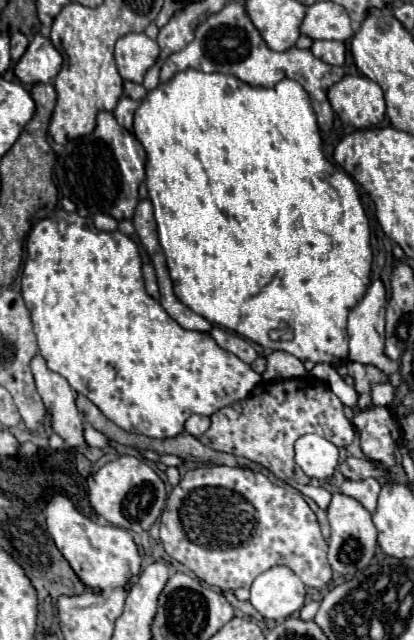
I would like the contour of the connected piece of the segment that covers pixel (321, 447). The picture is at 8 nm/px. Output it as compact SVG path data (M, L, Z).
M304 434L296 440L296 464L310 478L330 478L338 466L338 448L322 436Z

